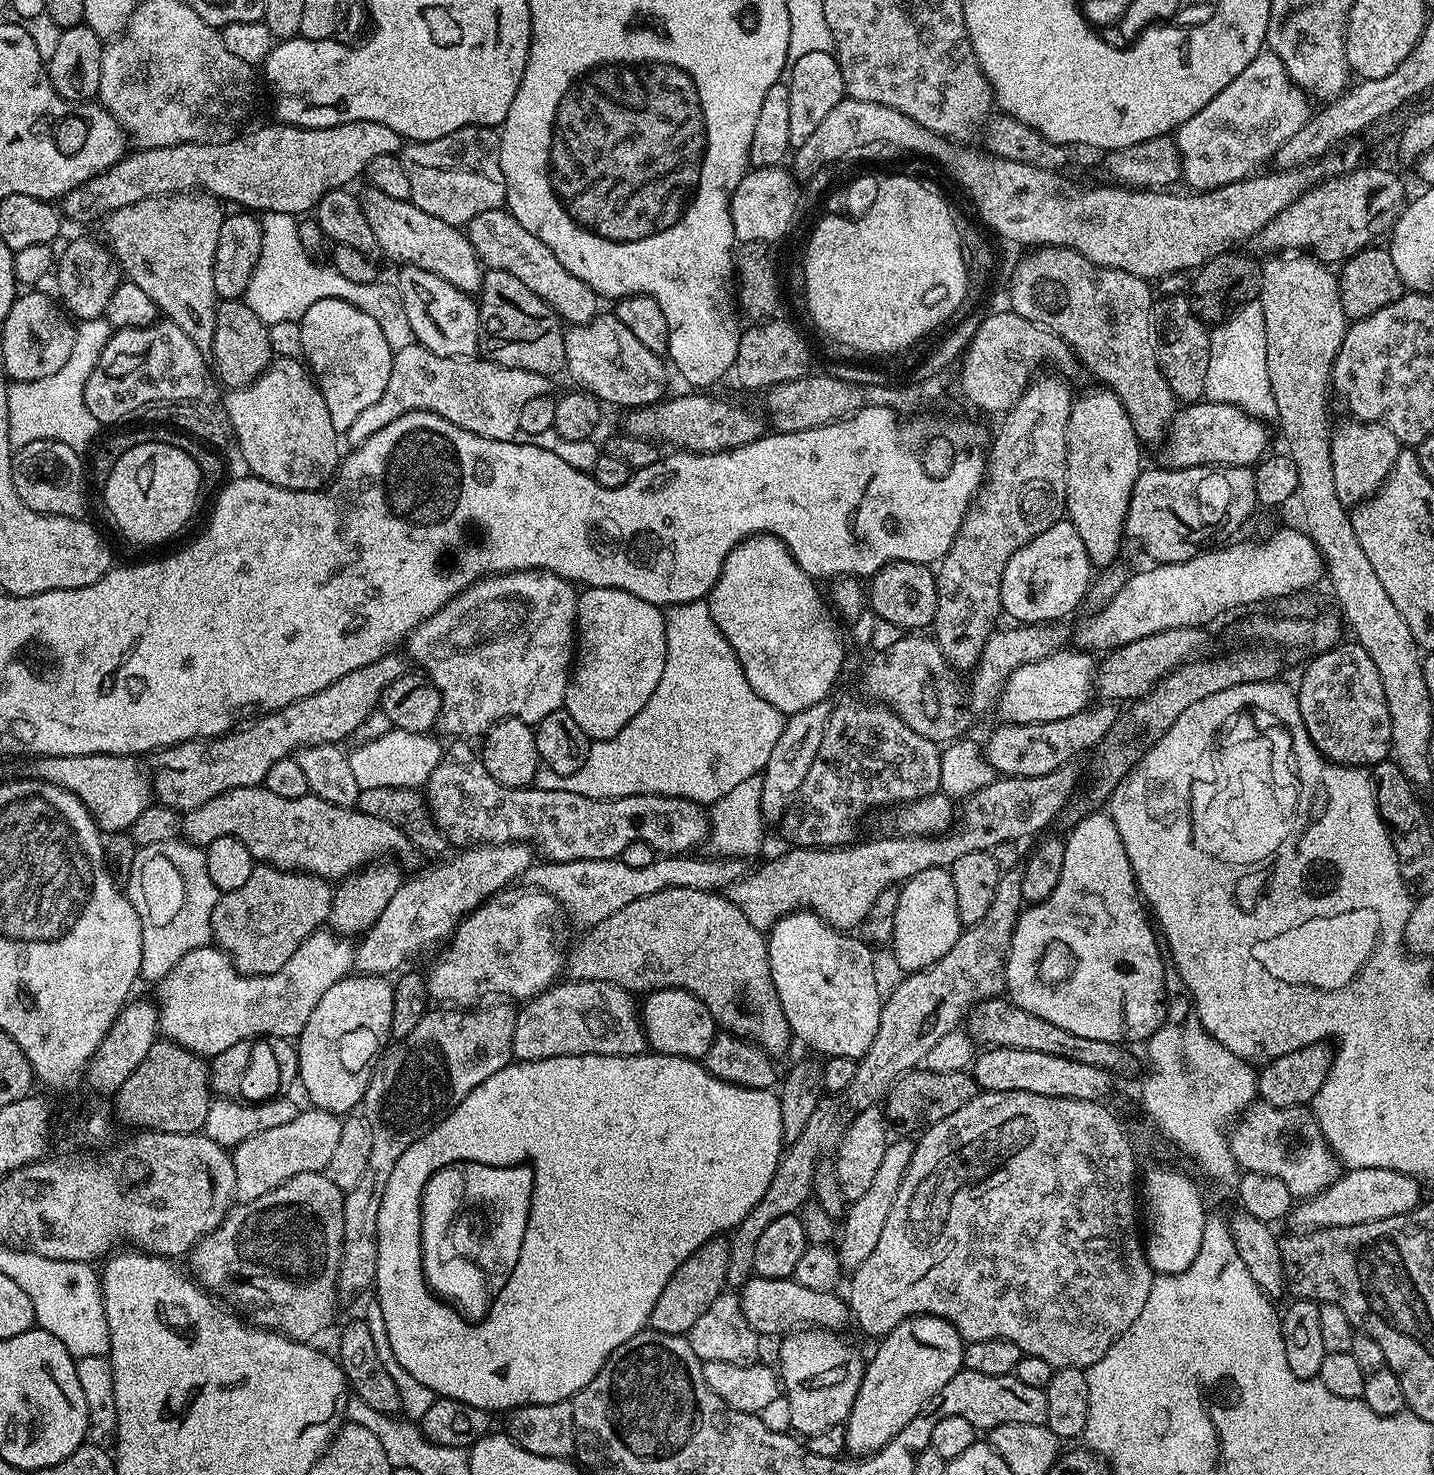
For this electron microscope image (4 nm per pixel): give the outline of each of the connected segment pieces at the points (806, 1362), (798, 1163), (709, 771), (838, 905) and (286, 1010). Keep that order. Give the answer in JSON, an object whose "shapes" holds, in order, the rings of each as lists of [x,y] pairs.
{"shapes":[[[[823,1328],[797,1330],[779,1341],[778,1375],[783,1395],[790,1402],[791,1431],[807,1438],[830,1426],[844,1424],[860,1389],[866,1367],[865,1357],[847,1348],[835,1331]]],[[[1020,872],[1003,873],[998,890],[994,890],[994,902],[990,902],[986,915],[967,925],[958,942],[954,942],[954,946],[950,946],[934,966],[926,966],[921,972],[907,973],[904,981],[889,997],[885,997],[879,1014],[878,1034],[874,1036],[867,1054],[857,1061],[853,1081],[840,1093],[821,1095],[818,1106],[814,1106],[814,1114],[810,1114],[806,1122],[806,1130],[802,1130],[794,1143],[785,1147],[774,1170],[774,1178],[770,1178],[770,1186],[766,1186],[766,1194],[762,1194],[762,1202],[758,1202],[758,1206],[742,1218],[740,1225],[732,1229],[728,1240],[730,1262],[726,1266],[729,1289],[739,1290],[752,1279],[754,1250],[762,1230],[766,1230],[774,1218],[797,1215],[813,1199],[814,1166],[822,1159],[822,1154],[835,1153],[849,1122],[860,1110],[879,1105],[895,1080],[921,1065],[931,1047],[944,1034],[959,1029],[972,1006],[999,997],[1005,991],[1010,942],[1025,904]]],[[[704,600],[674,604],[664,616],[664,665],[660,677],[652,684],[650,702],[634,714],[631,722],[614,738],[594,740],[588,745],[582,770],[569,776],[554,774],[554,770],[540,767],[535,787],[542,790],[570,790],[586,798],[617,800],[634,794],[681,796],[696,804],[711,806],[730,794],[734,786],[746,778],[760,776],[778,737],[784,729],[785,713],[779,712],[766,698],[752,689],[738,662],[738,654],[730,646]]],[[[1065,766],[1054,770],[1050,774],[1042,774],[1038,778],[1026,778],[1025,776],[1006,776],[1003,778],[996,778],[991,784],[986,785],[984,788],[978,789],[971,796],[967,797],[963,801],[964,809],[959,809],[958,819],[955,824],[944,833],[943,836],[901,836],[899,834],[887,834],[881,840],[868,840],[865,844],[861,842],[853,842],[847,846],[841,846],[839,848],[797,848],[793,847],[792,852],[788,852],[785,856],[780,856],[777,860],[768,860],[761,868],[756,868],[749,871],[738,882],[734,882],[726,890],[727,898],[730,902],[734,902],[734,906],[738,906],[738,910],[742,910],[742,914],[746,914],[746,918],[750,918],[750,926],[759,928],[761,930],[771,930],[777,922],[784,916],[789,916],[792,912],[798,912],[801,910],[811,910],[816,913],[817,916],[829,924],[832,928],[841,930],[856,930],[860,925],[864,923],[866,914],[870,914],[870,906],[874,906],[874,902],[878,899],[878,894],[882,894],[882,890],[899,885],[905,880],[909,880],[914,874],[922,874],[922,870],[930,870],[931,868],[947,868],[951,869],[954,862],[958,862],[958,858],[962,858],[962,854],[974,854],[975,852],[986,852],[991,850],[994,846],[998,846],[998,842],[1010,842],[1015,840],[1017,842],[1023,841],[1023,836],[1035,837],[1037,834],[1043,833],[1044,828],[1068,803],[1072,800],[1072,795],[1076,792],[1076,783],[1079,782],[1080,776],[1075,772],[1075,767]]],[[[331,930],[314,933],[298,950],[294,950],[294,958],[269,976],[246,976],[232,965],[232,960],[215,946],[205,946],[198,950],[190,950],[155,985],[160,995],[159,1031],[163,1039],[175,1040],[186,1050],[194,1054],[211,1058],[222,1054],[222,1050],[230,1050],[243,1040],[255,1041],[257,1038],[296,1038],[306,1026],[310,1014],[314,1014],[314,1006],[318,1006],[318,998],[330,990],[339,980],[343,980],[354,968],[354,944],[349,937],[341,936]]]]}

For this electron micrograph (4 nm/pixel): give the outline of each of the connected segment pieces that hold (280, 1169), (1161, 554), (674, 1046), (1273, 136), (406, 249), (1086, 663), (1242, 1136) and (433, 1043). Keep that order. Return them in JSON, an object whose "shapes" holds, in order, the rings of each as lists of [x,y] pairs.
{"shapes":[[[[315,1106],[309,1109],[309,1112],[297,1111],[290,1122],[282,1122],[282,1126],[270,1126],[231,1149],[236,1167],[235,1199],[239,1203],[254,1202],[254,1198],[270,1194],[270,1190],[303,1172],[324,1172],[327,1169],[342,1134],[342,1120],[337,1113],[323,1112]]],[[[1225,464],[1223,466],[1198,466],[1197,468],[1166,468],[1163,466],[1155,466],[1156,468],[1145,467],[1141,471],[1140,477],[1134,482],[1134,490],[1130,494],[1130,506],[1126,514],[1126,522],[1124,523],[1124,534],[1129,541],[1137,540],[1144,547],[1144,552],[1149,556],[1149,561],[1156,564],[1181,564],[1196,555],[1197,552],[1207,549],[1209,546],[1215,545],[1223,532],[1236,532],[1248,520],[1248,515],[1252,511],[1257,511],[1256,495],[1254,494],[1254,471],[1251,467],[1243,464]]],[[[659,988],[642,1000],[642,1023],[648,1037],[648,1048],[662,1056],[681,1056],[700,1060],[718,1039],[718,1025],[710,1010],[694,994],[681,988]]],[[[1270,50],[1260,51],[1218,98],[1206,102],[1194,118],[1176,129],[1183,183],[1188,183],[1189,189],[1208,192],[1253,175],[1259,169],[1256,167],[1267,160],[1269,163],[1282,142],[1294,138],[1313,115],[1314,108],[1307,99],[1305,89],[1290,79],[1283,62]]],[[[371,186],[365,189],[360,196],[360,205],[385,257],[388,255],[390,259],[397,260],[400,266],[421,268],[430,274],[438,274],[438,278],[446,278],[446,282],[460,292],[479,293],[480,283],[484,281],[482,265],[476,257],[474,246],[457,225],[442,222],[442,218],[434,218],[434,214],[426,214],[426,210],[411,200],[390,198],[390,194],[382,194],[382,190]]],[[[1061,650],[1036,662],[1018,666],[1018,670],[1006,678],[998,701],[999,719],[1003,723],[1058,722],[1058,718],[1070,718],[1070,714],[1078,714],[1089,707],[1091,700],[1088,699],[1094,696],[1092,676],[1096,673],[1096,664],[1087,651],[1068,651]]],[[[1263,1102],[1249,1104],[1231,1125],[1230,1147],[1232,1157],[1244,1172],[1278,1178],[1294,1198],[1317,1196],[1338,1175],[1338,1161],[1325,1142],[1316,1117],[1304,1106],[1279,1108]]],[[[508,1002],[489,1004],[492,1004],[489,1008],[480,1006],[475,1010],[461,1010],[455,1006],[441,1007],[441,1012],[429,1010],[404,1040],[389,1043],[372,1069],[362,1101],[362,1115],[368,1121],[374,1142],[358,1186],[347,1189],[344,1198],[344,1253],[340,1277],[336,1279],[341,1301],[367,1288],[369,1291],[376,1283],[378,1209],[398,1158],[454,1111],[474,1086],[513,1063],[512,1039],[517,1009]]]]}

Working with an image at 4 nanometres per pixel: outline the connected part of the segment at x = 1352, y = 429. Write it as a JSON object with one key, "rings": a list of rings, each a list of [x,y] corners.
{"rings":[[[1355,418],[1349,419],[1349,424],[1344,424],[1340,429],[1331,433],[1332,441],[1332,465],[1334,466],[1334,490],[1338,492],[1338,502],[1346,506],[1355,506],[1367,500],[1369,496],[1376,495],[1376,491],[1384,485],[1384,479],[1388,477],[1390,470],[1402,445],[1398,437],[1379,422],[1365,422]]]}

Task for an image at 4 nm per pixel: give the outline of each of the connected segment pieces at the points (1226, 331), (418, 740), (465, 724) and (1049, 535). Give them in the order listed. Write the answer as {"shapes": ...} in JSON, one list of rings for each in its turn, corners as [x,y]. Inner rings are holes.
{"shapes":[[[[1259,299],[1241,304],[1228,319],[1215,325],[1210,332],[1210,366],[1206,366],[1204,396],[1219,404],[1238,406],[1255,420],[1272,422],[1276,420],[1278,406],[1274,406],[1274,390],[1270,390],[1270,370],[1266,370],[1266,317],[1262,314]]],[[[389,727],[386,734],[373,740],[364,740],[356,749],[348,752],[350,771],[361,789],[374,790],[378,786],[419,789],[444,759],[445,745],[440,745],[434,737],[426,732]]],[[[533,570],[530,572],[501,572],[499,574],[489,574],[484,577],[483,580],[478,580],[476,583],[472,584],[466,590],[462,590],[459,594],[452,599],[450,602],[446,602],[446,606],[442,606],[442,610],[435,612],[430,618],[426,618],[424,621],[412,631],[408,637],[406,637],[406,645],[408,644],[407,655],[410,657],[412,655],[412,660],[417,664],[417,669],[422,670],[423,675],[427,676],[429,680],[432,681],[433,686],[435,686],[440,692],[440,718],[438,721],[439,731],[444,731],[446,735],[452,736],[448,738],[472,738],[468,736],[476,736],[476,738],[483,737],[484,733],[492,728],[498,721],[505,720],[513,716],[518,718],[522,722],[526,722],[530,725],[537,725],[540,723],[542,718],[546,718],[546,714],[554,714],[555,712],[561,711],[564,706],[564,699],[566,698],[566,686],[568,685],[568,677],[572,671],[572,666],[574,663],[574,645],[577,643],[578,637],[576,634],[576,597],[578,595],[577,585],[573,584],[572,581],[562,578],[558,574],[553,572],[545,572],[543,570]]],[[[1065,518],[1042,530],[1042,534],[1022,546],[1022,550],[1006,562],[1000,606],[1020,624],[1060,622],[1086,600],[1093,579],[1094,565],[1086,554],[1086,546],[1082,546],[1082,538],[1078,538],[1078,530],[1074,530],[1071,520]]]]}

